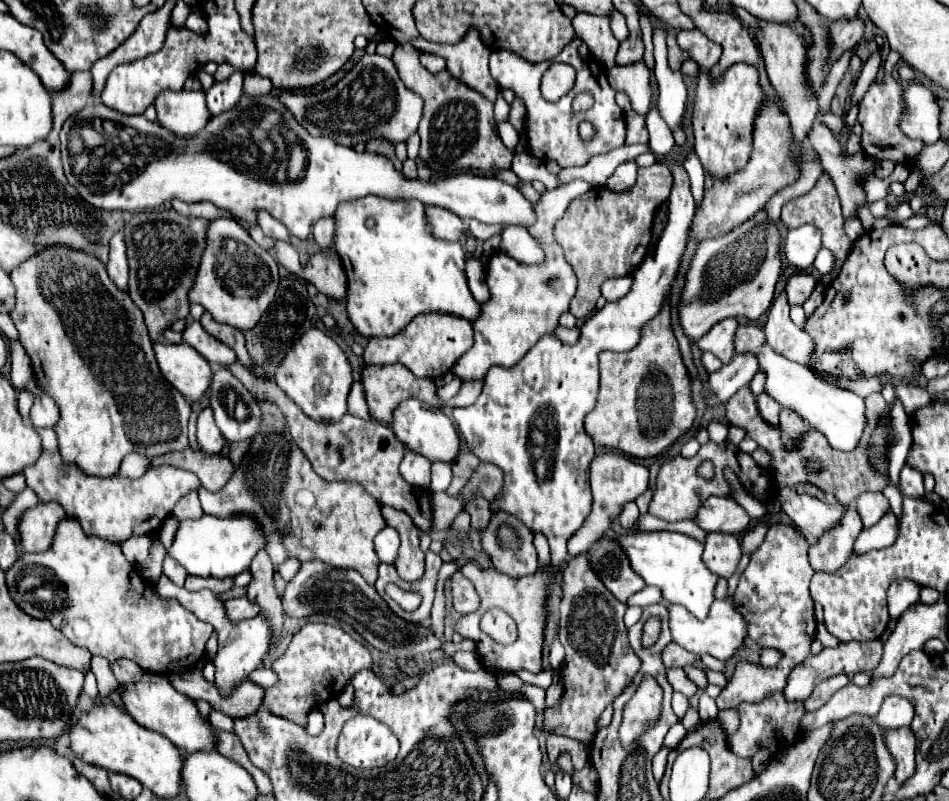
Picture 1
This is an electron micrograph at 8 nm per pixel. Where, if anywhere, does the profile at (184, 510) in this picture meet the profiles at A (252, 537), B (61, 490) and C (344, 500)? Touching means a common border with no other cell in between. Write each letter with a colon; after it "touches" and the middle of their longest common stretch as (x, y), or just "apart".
A: touches (191, 518)
B: touches (180, 498)
C: touches (199, 502)

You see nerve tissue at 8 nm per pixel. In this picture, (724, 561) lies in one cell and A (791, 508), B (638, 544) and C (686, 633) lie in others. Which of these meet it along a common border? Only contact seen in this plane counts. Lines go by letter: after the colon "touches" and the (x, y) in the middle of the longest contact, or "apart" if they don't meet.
A: apart
B: touches (706, 565)
C: touches (736, 567)

